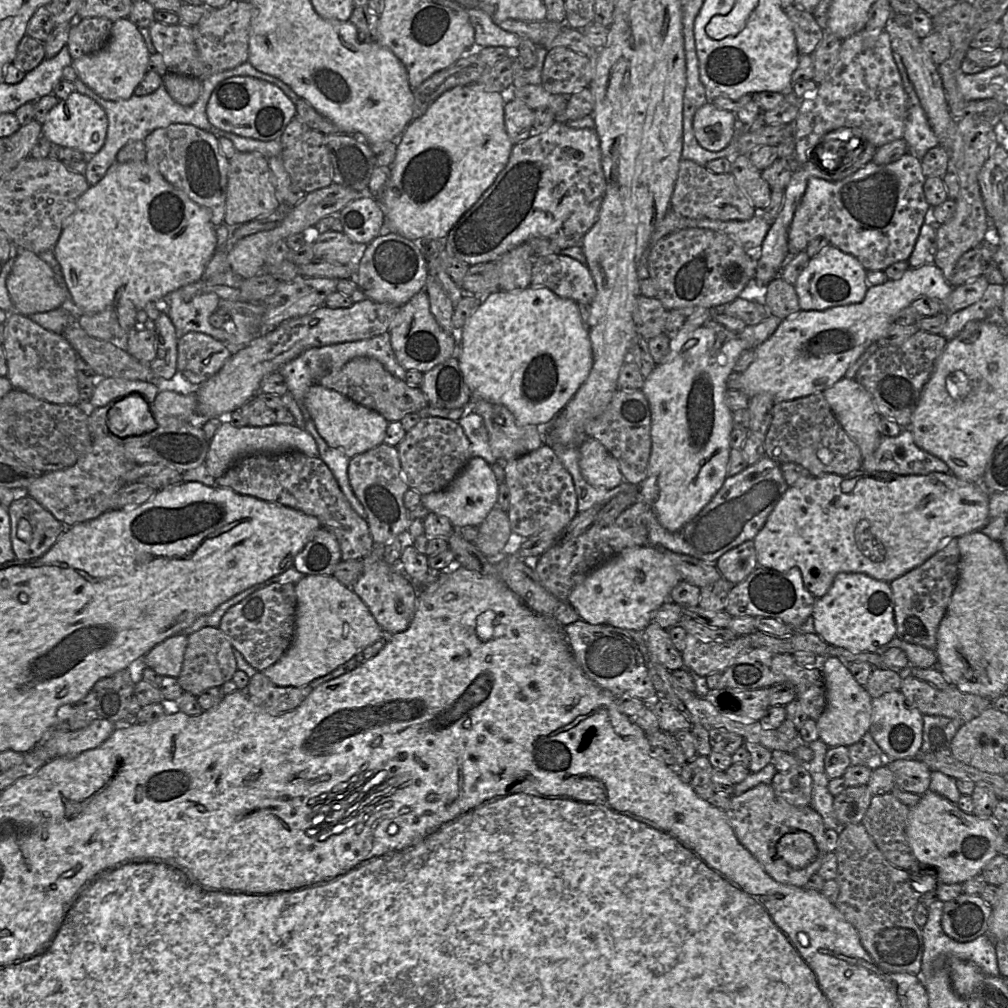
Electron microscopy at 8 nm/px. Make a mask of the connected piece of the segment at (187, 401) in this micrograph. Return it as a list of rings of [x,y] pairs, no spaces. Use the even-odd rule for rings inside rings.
[[[162,389],[150,407],[164,416],[172,416],[201,425],[200,419],[197,417],[196,392],[183,395],[178,392]]]

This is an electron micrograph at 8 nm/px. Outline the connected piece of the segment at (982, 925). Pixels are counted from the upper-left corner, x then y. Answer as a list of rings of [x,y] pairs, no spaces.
[[[961,893],[953,900],[944,902],[941,926],[946,935],[959,942],[969,942],[988,931],[992,908],[979,895]]]

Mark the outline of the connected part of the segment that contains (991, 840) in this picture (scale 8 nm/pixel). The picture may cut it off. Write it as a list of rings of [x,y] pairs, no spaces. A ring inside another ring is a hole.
[[[927,790],[920,801],[909,809],[906,838],[917,861],[933,866],[940,883],[962,884],[981,874],[982,868],[998,854],[997,826],[992,818],[966,814],[957,804]]]

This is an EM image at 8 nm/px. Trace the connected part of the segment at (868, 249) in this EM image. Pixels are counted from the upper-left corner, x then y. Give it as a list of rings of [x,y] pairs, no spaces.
[[[908,153],[889,164],[879,165],[871,161],[839,181],[810,178],[788,231],[789,255],[805,251],[816,238],[825,238],[830,245],[857,258],[867,271],[884,271],[895,262],[908,261],[921,227],[924,222],[931,221],[930,213],[934,208],[927,202],[924,193],[926,178],[921,160]]]

